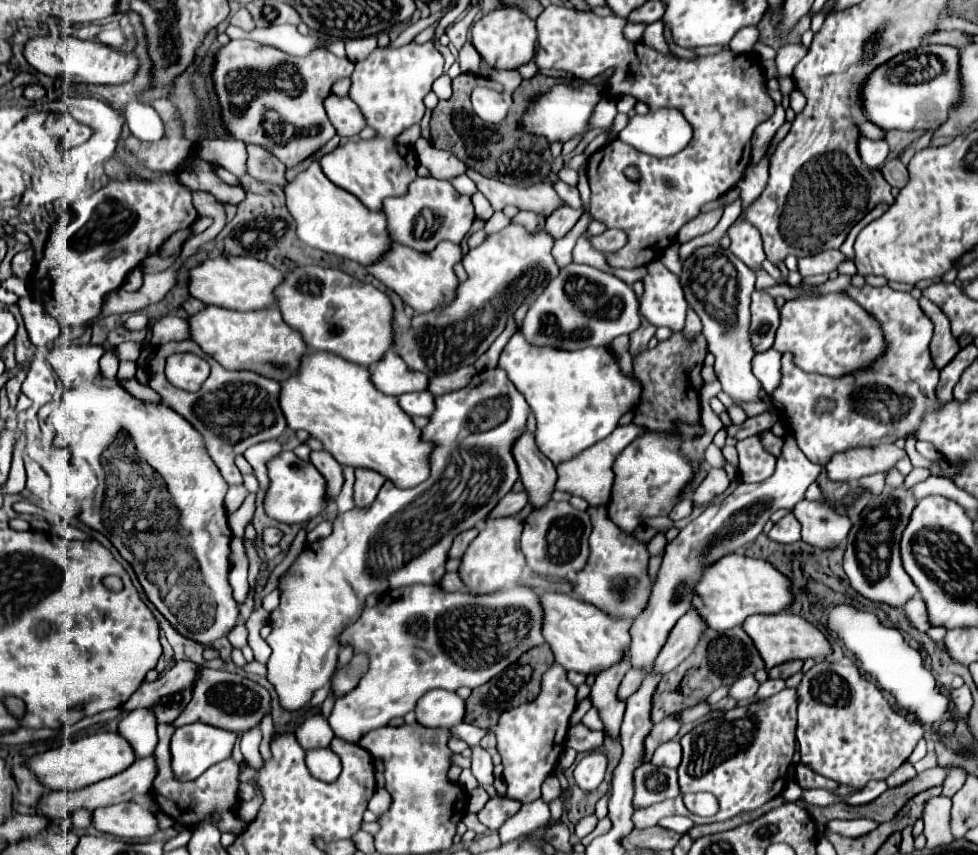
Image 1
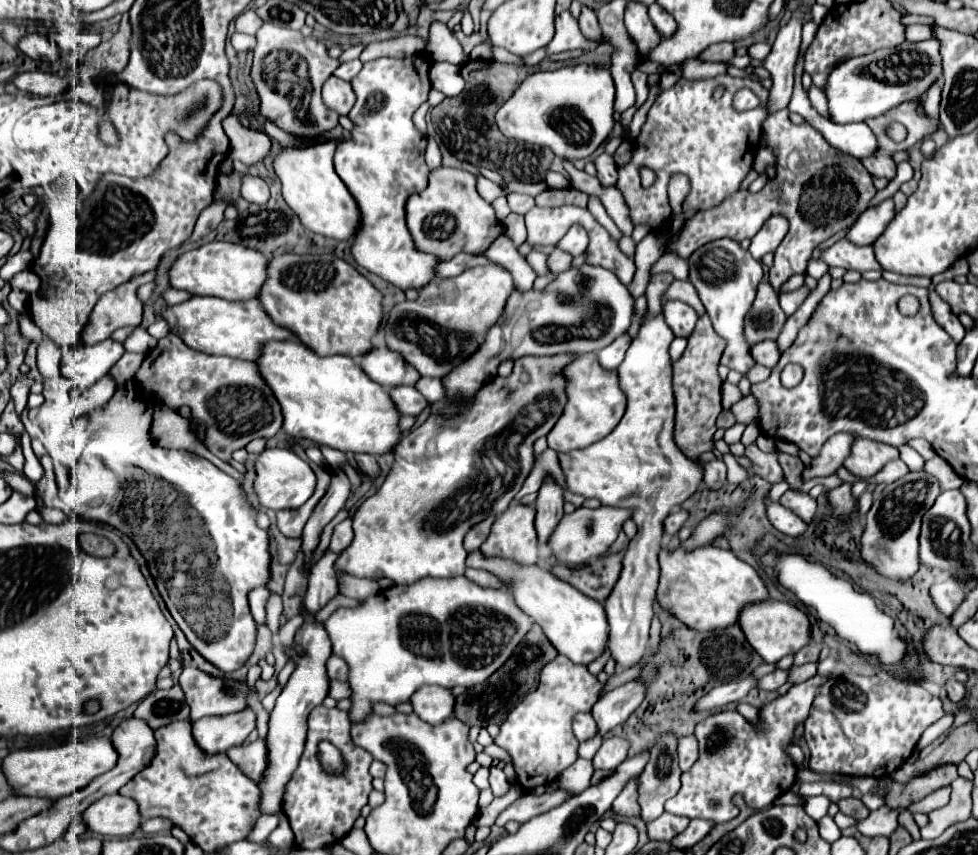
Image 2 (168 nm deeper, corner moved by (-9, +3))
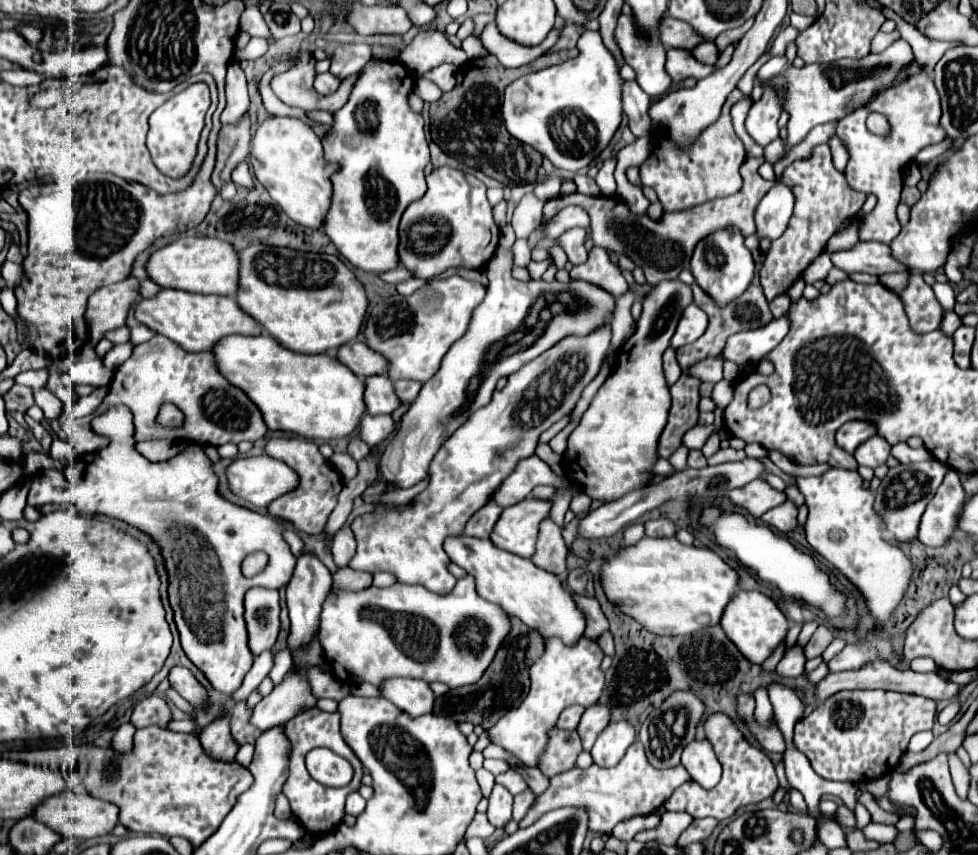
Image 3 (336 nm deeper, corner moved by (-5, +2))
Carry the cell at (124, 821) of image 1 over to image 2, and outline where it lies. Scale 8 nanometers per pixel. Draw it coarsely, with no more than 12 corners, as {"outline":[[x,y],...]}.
{"outline":[[121,794],[81,814],[91,832],[127,838],[143,824],[139,804]]}

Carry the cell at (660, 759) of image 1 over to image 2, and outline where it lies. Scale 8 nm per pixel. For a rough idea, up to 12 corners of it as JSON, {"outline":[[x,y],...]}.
{"outline":[[695,736],[679,738],[679,768],[689,770],[697,760]]}

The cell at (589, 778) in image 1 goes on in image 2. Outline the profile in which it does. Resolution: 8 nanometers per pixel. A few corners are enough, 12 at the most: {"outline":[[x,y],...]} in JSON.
{"outline":[[605,740],[593,758],[595,770],[615,770],[627,758],[627,740]]}

